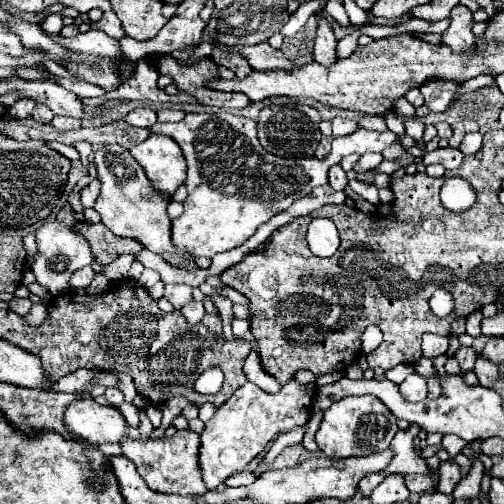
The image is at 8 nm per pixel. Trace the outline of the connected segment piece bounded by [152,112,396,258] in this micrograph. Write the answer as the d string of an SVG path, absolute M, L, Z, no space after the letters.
M216 112L216 114L186 114L180 122L176 124L162 124L156 122L152 126L152 132L156 134L166 134L178 142L178 146L184 152L184 158L188 162L188 178L186 178L186 188L188 196L184 200L184 212L180 218L172 220L172 242L178 250L184 250L192 256L206 256L212 258L220 252L232 250L242 246L254 230L268 222L272 216L288 210L298 198L310 194L316 186L328 184L328 170L334 164L340 164L340 160L346 154L366 154L366 152L382 152L390 144L396 142L396 134L390 130L384 132L372 132L358 128L350 136L334 138L332 140L332 150L326 160L318 158L278 158L270 152L266 152L258 138L256 138L256 122L230 114L230 112Z

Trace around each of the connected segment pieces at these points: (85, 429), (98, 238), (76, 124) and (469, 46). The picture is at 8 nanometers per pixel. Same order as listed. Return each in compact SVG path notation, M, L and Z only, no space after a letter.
M80 398L80 402L70 404L64 414L64 426L72 436L88 444L118 442L130 430L118 408L100 406L94 398Z
M80 222L78 230L80 230L82 236L90 242L92 252L94 252L98 264L110 264L110 262L114 262L120 254L134 254L134 252L142 250L142 244L140 244L140 242L130 240L130 238L114 236L102 222L100 222L100 224Z
M54 116L52 126L58 130L76 130L76 128L80 128L80 120L70 118L70 116Z
M456 6L456 10L450 12L450 28L442 36L442 44L454 52L472 52L476 48L472 24L472 12L466 6Z

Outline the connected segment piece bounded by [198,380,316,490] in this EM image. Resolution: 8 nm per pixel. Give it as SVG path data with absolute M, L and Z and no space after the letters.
M295 380L284 384L278 394L266 394L256 384L248 382L238 392L234 392L228 402L224 402L204 424L204 432L200 434L198 466L202 470L202 480L206 488L216 490L228 476L244 470L246 464L254 460L278 434L304 426L310 420L314 394L314 384L304 386Z

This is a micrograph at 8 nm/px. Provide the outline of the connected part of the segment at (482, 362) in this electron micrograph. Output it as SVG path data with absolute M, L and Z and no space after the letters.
M480 354L476 358L476 364L474 364L474 374L478 376L482 386L492 386L498 378L498 368L488 358L482 358L482 354Z

